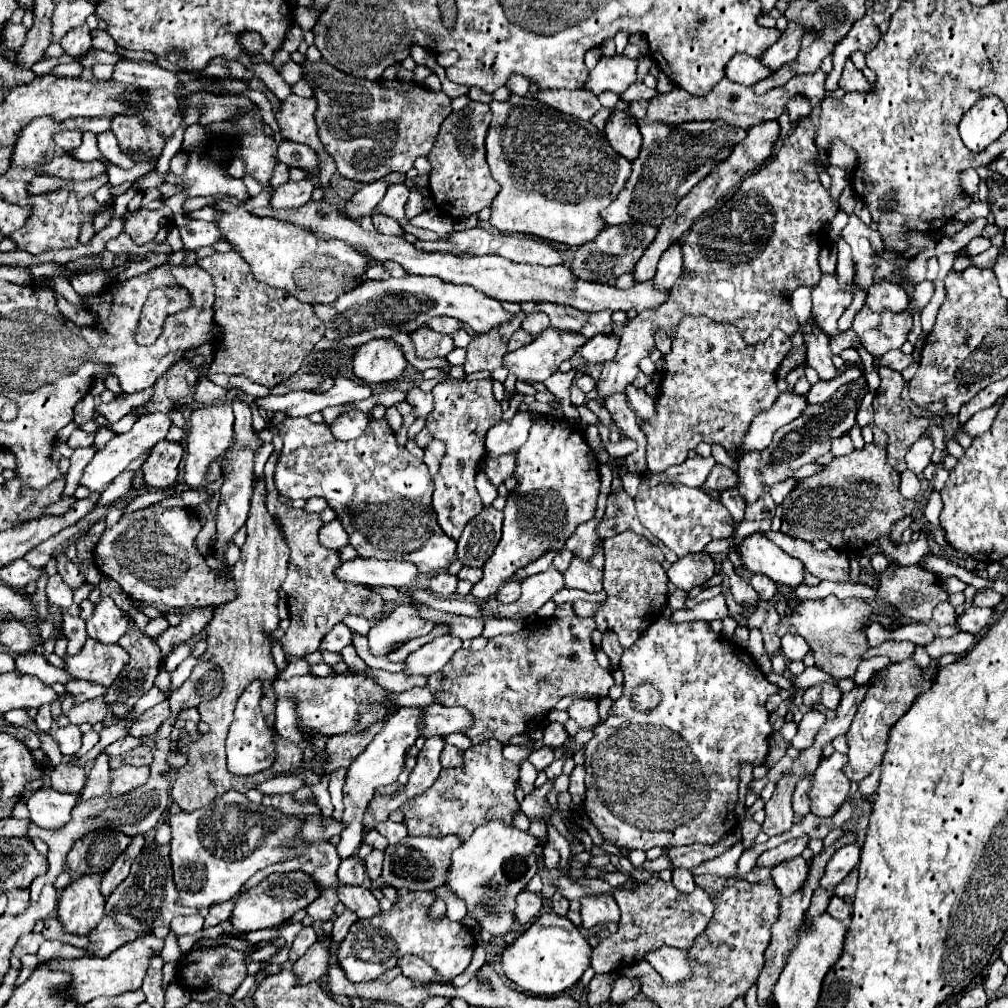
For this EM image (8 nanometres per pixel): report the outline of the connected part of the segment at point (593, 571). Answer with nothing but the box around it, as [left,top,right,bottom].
[565,541,603,593]

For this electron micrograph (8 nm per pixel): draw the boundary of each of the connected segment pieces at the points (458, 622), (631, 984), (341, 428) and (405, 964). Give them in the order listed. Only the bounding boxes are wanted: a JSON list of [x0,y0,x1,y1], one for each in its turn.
[[415,603,483,639],[611,975,641,1003],[331,411,369,439],[399,955,437,985]]

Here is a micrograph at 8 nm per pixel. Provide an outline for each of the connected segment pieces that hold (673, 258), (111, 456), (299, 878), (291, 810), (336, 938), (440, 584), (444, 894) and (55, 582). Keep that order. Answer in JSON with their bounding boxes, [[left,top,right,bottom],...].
[[655,243,683,291],[79,413,171,491],[231,871,319,931],[261,793,321,817],[331,909,357,943],[431,571,457,597],[433,886,467,921],[47,575,73,609]]

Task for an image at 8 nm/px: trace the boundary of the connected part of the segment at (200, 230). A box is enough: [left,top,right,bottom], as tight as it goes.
[181,221,221,251]

